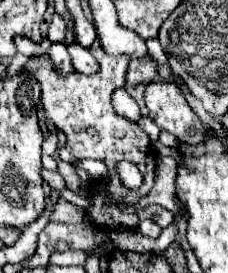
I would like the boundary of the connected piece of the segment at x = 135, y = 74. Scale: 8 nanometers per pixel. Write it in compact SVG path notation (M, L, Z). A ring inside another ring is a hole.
M132 58L130 66L128 66L128 76L126 82L128 84L148 84L152 80L158 80L158 68L156 62L152 58Z

